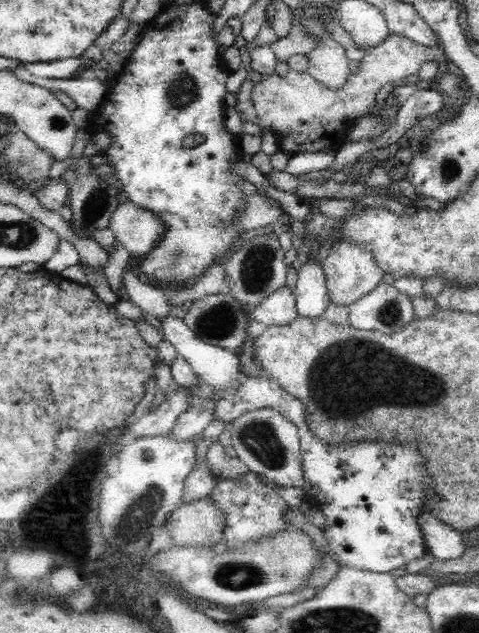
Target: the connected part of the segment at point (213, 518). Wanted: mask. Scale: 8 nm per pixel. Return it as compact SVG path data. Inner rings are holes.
M209 496L181 504L170 516L172 546L210 550L223 540L223 518L219 508L215 508L209 500Z

